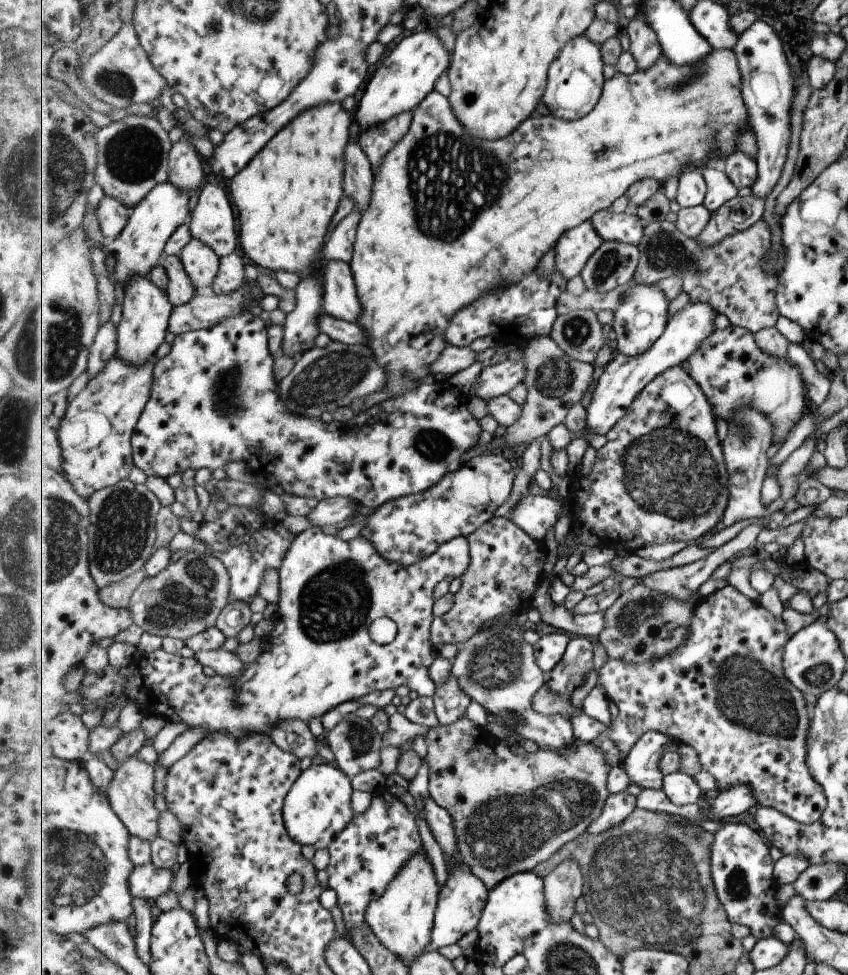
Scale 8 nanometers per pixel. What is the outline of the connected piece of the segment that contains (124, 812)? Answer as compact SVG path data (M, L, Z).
M137 756L125 760L115 770L115 778L111 782L109 788L109 796L111 806L114 811L126 823L127 828L133 836L138 836L143 840L148 840L151 843L159 838L159 813L155 808L155 766L147 764L143 760L139 760Z

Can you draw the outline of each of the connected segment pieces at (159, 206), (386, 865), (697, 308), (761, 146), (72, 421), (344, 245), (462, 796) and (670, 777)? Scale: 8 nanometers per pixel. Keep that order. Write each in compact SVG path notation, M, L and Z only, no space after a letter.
M170 181L159 184L155 190L151 190L151 194L134 208L121 236L108 241L104 246L107 253L107 268L111 272L113 284L118 283L124 289L131 282L131 278L149 277L155 266L161 264L167 241L174 236L175 231L182 224L191 218L189 204L191 204L189 192L179 190L179 187Z
M385 786L377 788L373 794L373 804L369 806L369 810L362 815L355 815L354 821L350 822L345 832L335 838L327 849L330 854L327 866L330 876L329 886L336 891L337 905L343 914L347 931L367 926L367 908L371 902L386 893L390 884L397 878L399 870L403 869L403 866L406 866L415 854L426 852L415 814L401 802L400 798L393 796Z
M690 301L683 309L669 318L666 333L655 342L655 346L651 346L651 350L647 350L645 354L639 354L637 358L619 353L604 368L594 388L585 419L587 431L596 435L609 434L655 377L671 367L685 364L702 348L703 342L716 331L717 314L718 310L715 310L711 304Z
M757 20L749 30L740 34L739 44L734 51L743 72L743 98L750 111L750 122L756 137L758 180L751 187L752 194L766 198L777 186L783 166L789 156L791 142L791 108L795 100L795 78L791 74L791 64L785 56L781 38L777 32L761 20Z
M119 357L111 358L107 368L97 378L93 378L87 388L70 401L69 408L60 428L60 444L63 450L63 468L66 477L74 483L75 490L81 498L89 500L99 490L118 485L129 476L136 466L132 438L138 426L139 418L143 416L147 403L150 401L155 382L156 359L147 362L145 366L128 365Z
M354 209L354 211L333 230L323 249L324 258L327 261L343 260L350 263L351 260L353 260L361 217L362 212Z
M465 716L453 724L440 724L429 729L425 741L427 754L424 758L427 759L429 765L429 795L437 804L443 806L445 810L449 810L449 814L451 814L453 822L455 822L462 859L473 870L473 874L477 874L481 878L490 891L496 889L503 881L517 873L534 871L542 862L557 854L569 841L587 833L589 826L603 814L603 808L605 808L607 799L611 794L609 777L611 769L614 767L611 766L611 762L607 762L607 754L603 754L603 750L599 750L599 746L595 746L593 742L585 742L585 740L579 740L579 738L575 738L574 746L566 750L539 748L534 753L525 753L521 752L517 747L508 745L503 740L498 740L487 727L477 726Z
M681 771L664 775L662 789L667 794L669 800L673 804L677 804L677 806L697 804L699 798L703 796L703 790L695 782L695 778Z

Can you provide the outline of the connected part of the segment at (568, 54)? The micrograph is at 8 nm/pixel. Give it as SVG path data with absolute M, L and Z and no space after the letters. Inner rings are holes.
M586 34L578 36L562 50L559 58L551 65L548 86L544 96L544 104L549 113L559 120L576 121L587 116L597 105L602 97L604 85L602 46L595 44L587 38Z

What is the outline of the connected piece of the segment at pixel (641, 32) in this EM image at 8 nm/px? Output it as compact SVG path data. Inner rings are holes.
M636 14L625 24L630 39L631 54L637 60L639 71L647 71L657 64L657 60L664 54L657 32L649 26L643 15Z

